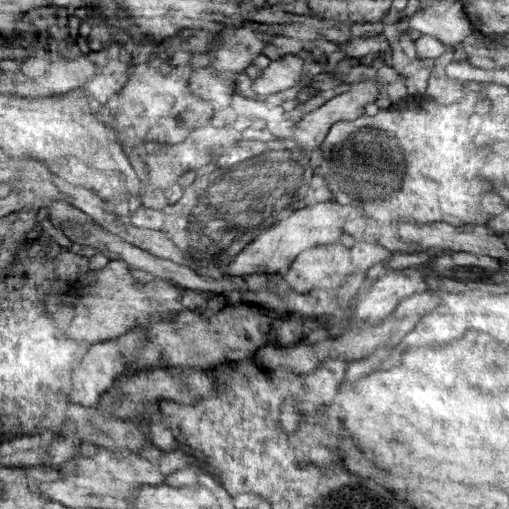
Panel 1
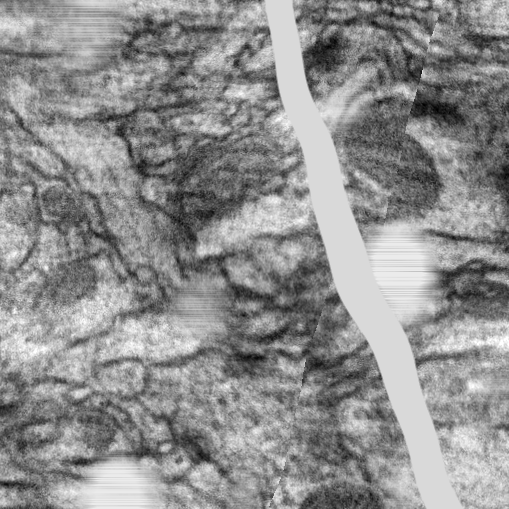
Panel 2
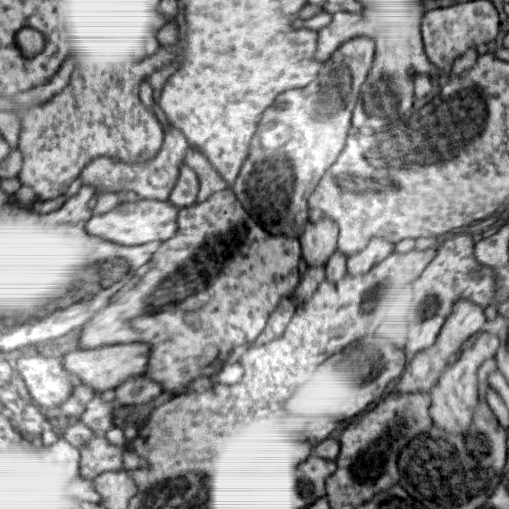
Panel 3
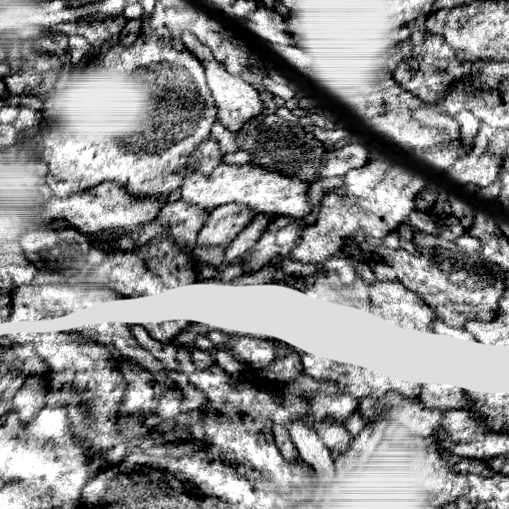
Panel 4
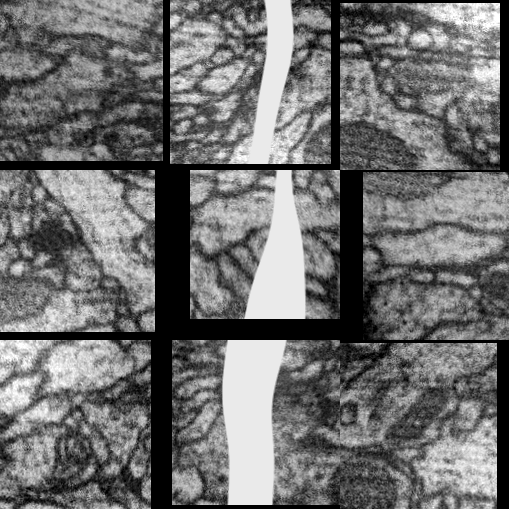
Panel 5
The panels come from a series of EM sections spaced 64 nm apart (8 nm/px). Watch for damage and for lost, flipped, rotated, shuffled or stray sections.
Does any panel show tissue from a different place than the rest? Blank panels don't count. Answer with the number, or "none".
3

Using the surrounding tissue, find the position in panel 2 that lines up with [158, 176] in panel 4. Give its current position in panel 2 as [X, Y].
[378, 198]

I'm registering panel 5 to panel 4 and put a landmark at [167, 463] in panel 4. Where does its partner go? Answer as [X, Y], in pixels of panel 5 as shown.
[344, 460]

